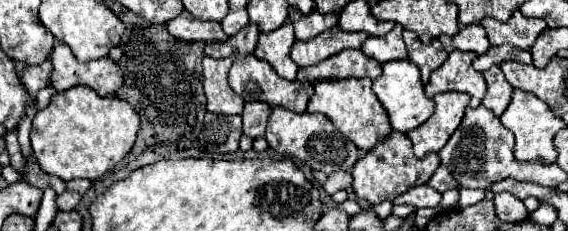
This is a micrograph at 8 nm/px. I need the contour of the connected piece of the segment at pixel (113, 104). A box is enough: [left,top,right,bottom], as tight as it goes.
[31,85,139,181]

